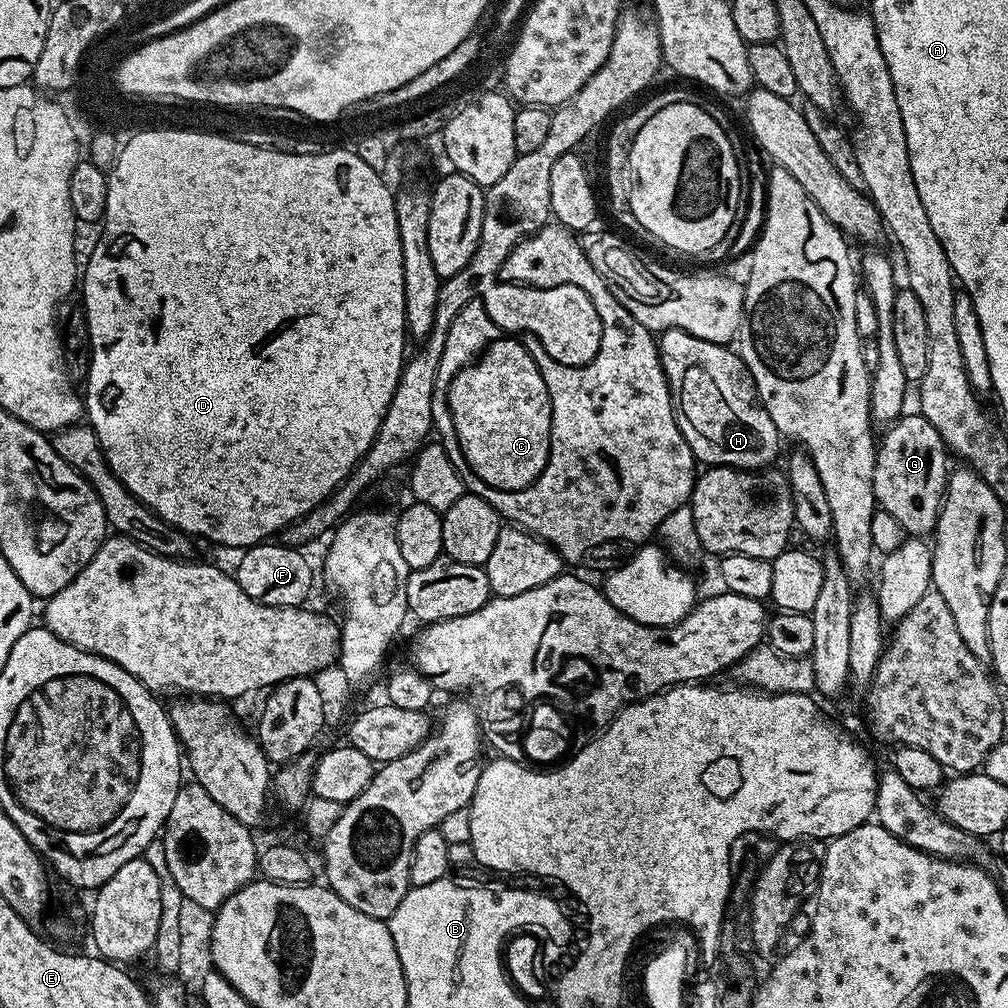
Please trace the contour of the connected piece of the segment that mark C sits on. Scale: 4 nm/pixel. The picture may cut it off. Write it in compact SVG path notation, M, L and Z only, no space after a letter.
M493 339L473 366L458 368L448 384L448 412L471 472L494 489L517 492L532 485L549 460L553 406L541 368L521 339Z

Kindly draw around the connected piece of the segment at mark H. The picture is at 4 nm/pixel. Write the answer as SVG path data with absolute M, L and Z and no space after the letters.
M668 328L659 333L660 365L665 370L676 364L680 372L678 419L692 455L704 466L760 470L772 466L780 452L782 437L770 414L756 395L756 383L739 351L706 342L686 334L686 330Z

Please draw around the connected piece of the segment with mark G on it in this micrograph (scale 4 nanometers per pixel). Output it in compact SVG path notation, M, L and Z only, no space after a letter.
M901 415L878 440L874 466L876 503L894 518L912 538L928 538L936 531L940 505L948 490L950 475L949 453L944 440L934 426L922 415Z

